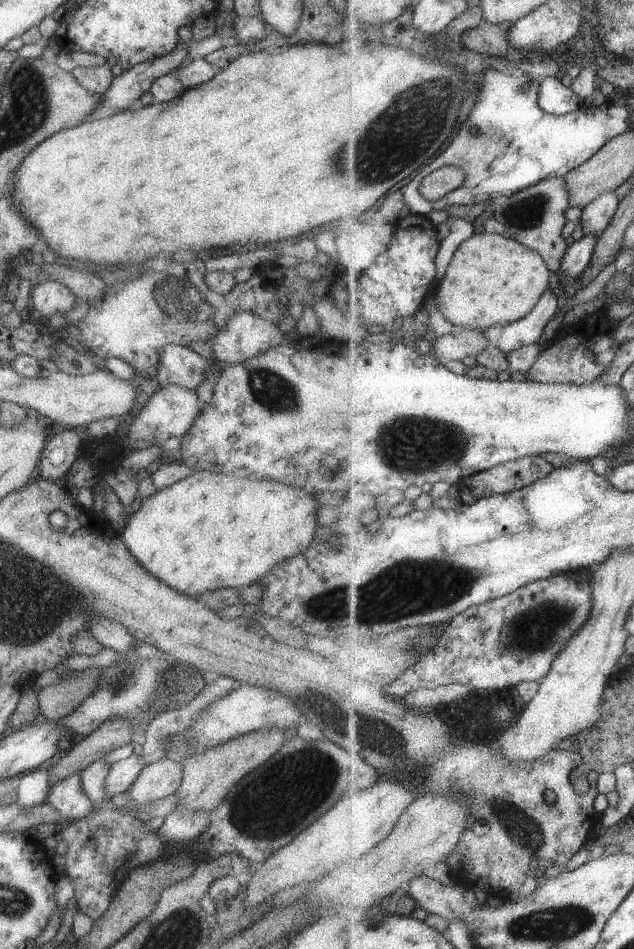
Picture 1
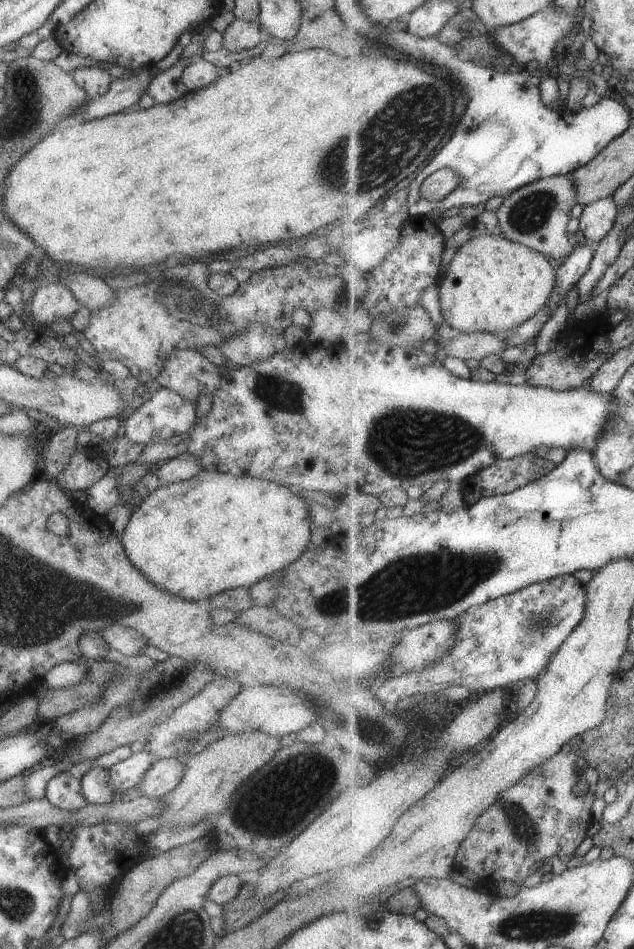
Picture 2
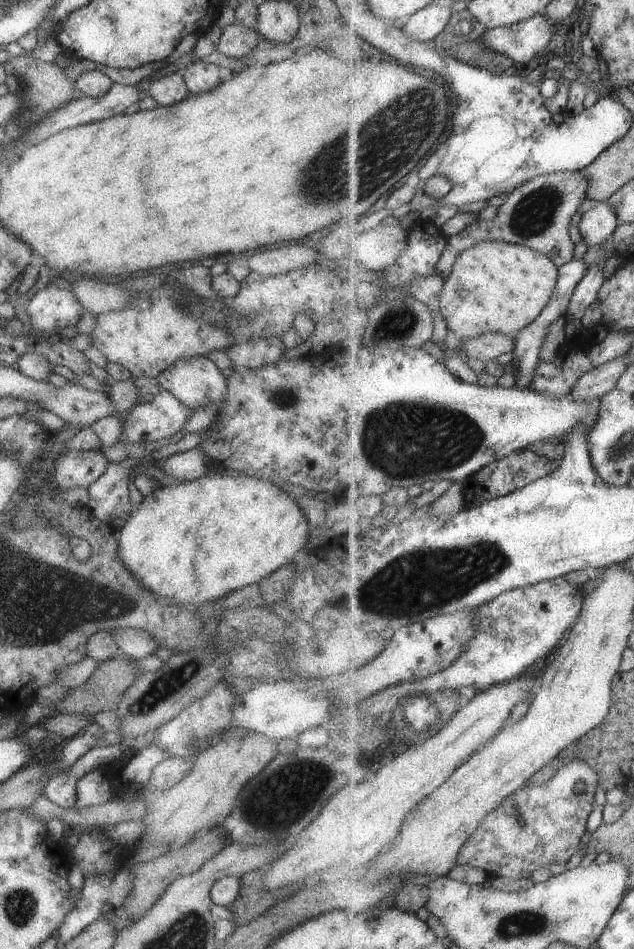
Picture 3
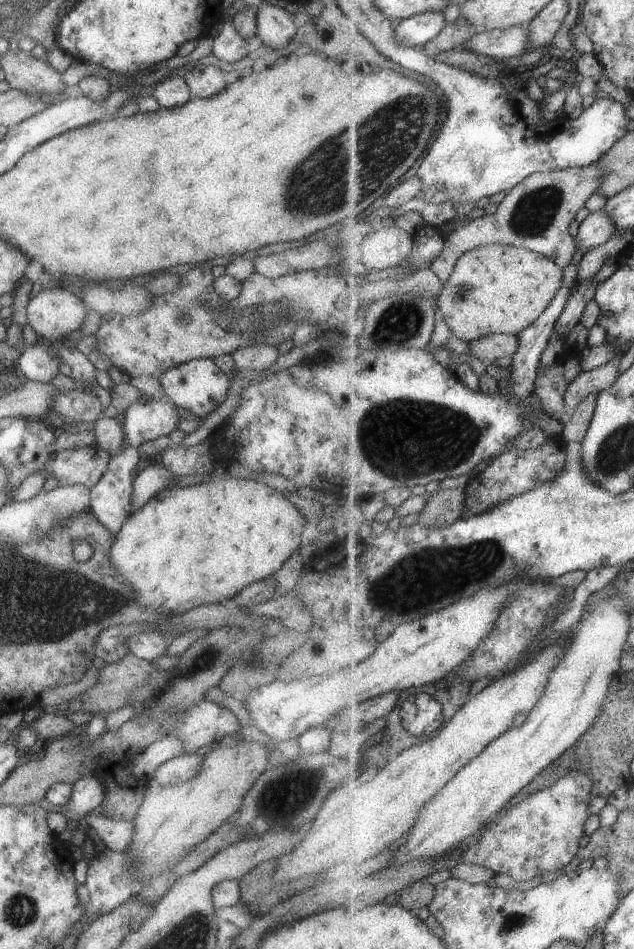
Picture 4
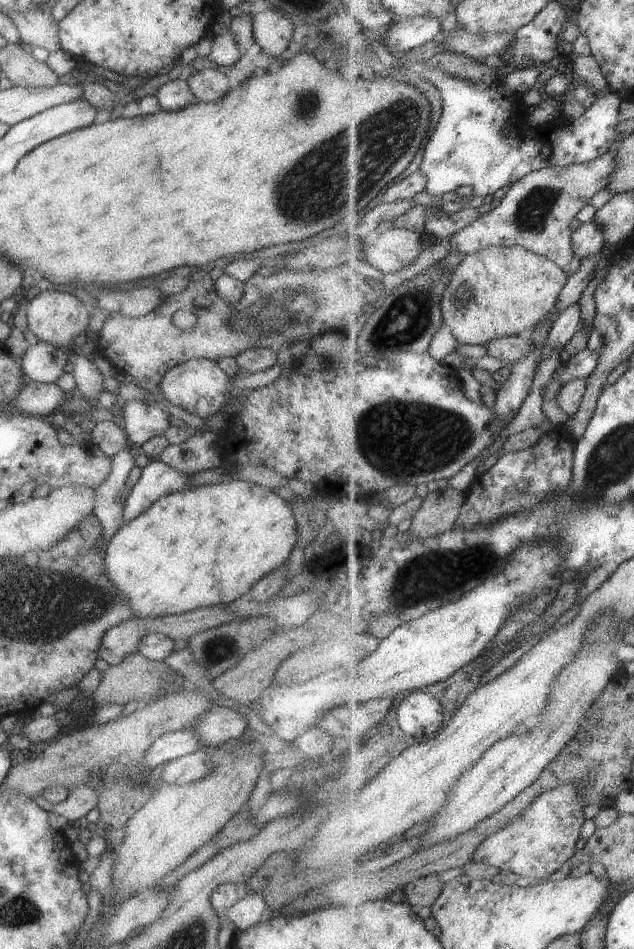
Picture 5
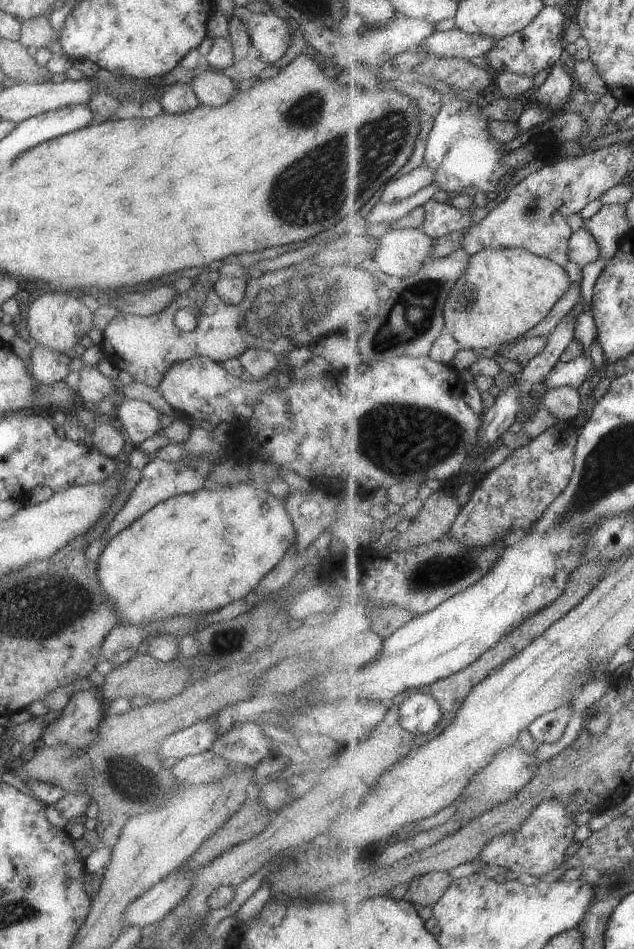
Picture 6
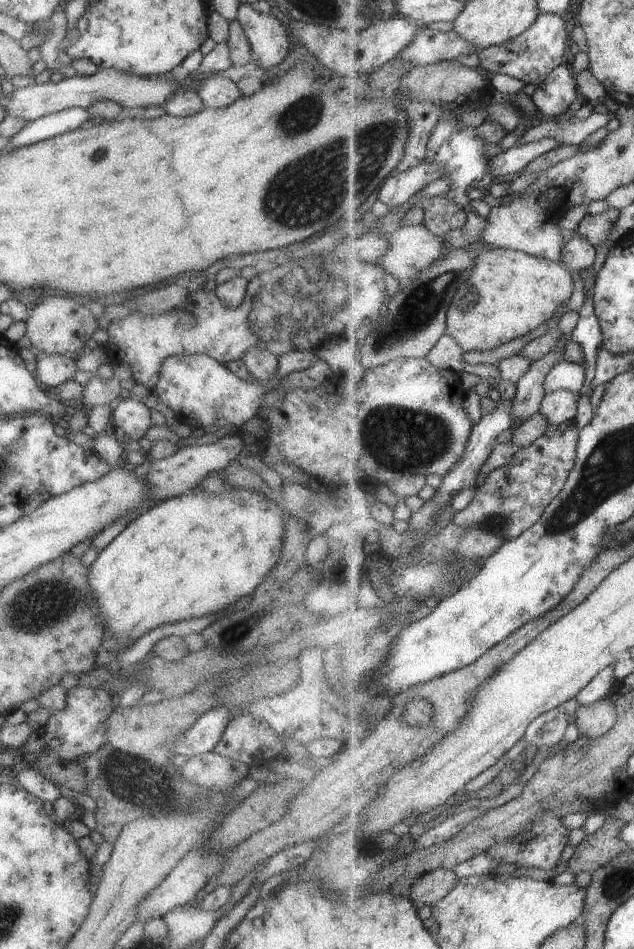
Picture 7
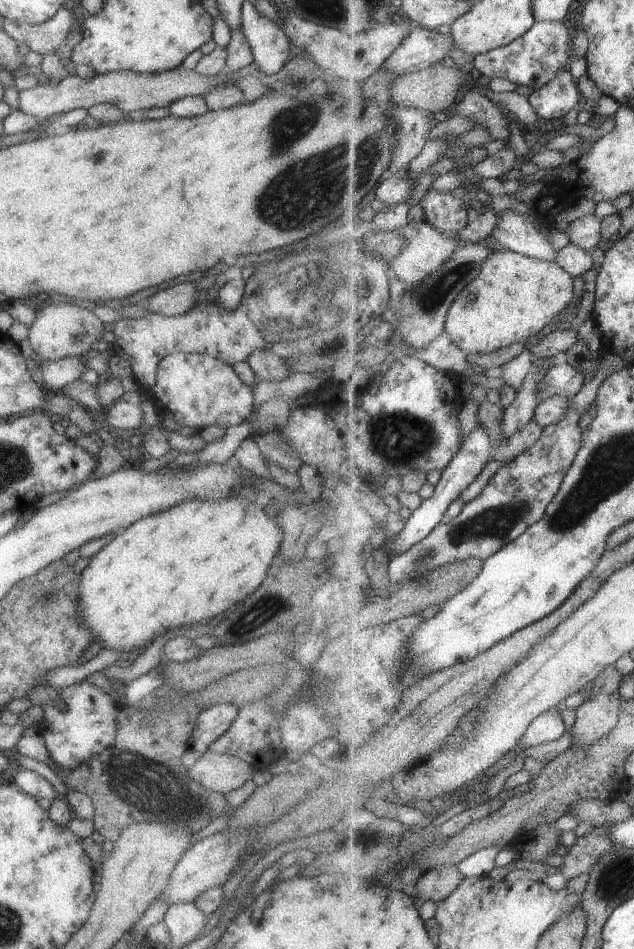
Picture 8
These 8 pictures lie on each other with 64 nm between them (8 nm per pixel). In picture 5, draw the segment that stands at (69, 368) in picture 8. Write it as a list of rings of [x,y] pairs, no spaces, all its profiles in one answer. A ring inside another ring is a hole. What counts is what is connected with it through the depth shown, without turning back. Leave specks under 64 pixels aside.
[[[38,341],[35,346],[29,346],[17,362],[26,380],[53,383],[64,372],[68,362],[67,353],[68,351],[61,347]]]

